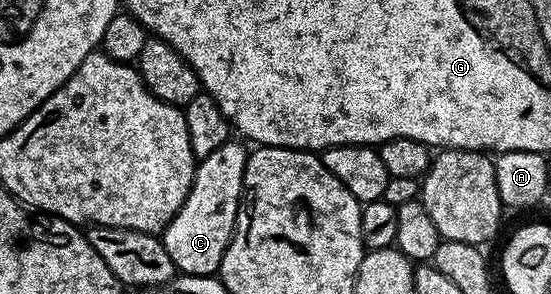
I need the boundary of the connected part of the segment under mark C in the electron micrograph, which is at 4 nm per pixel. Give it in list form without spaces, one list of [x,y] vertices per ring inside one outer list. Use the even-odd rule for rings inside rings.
[[[231,138],[224,146],[212,150],[212,154],[201,157],[194,170],[194,181],[188,190],[188,198],[184,198],[184,206],[172,218],[172,222],[160,234],[164,250],[168,250],[168,258],[172,258],[175,269],[188,276],[214,276],[222,267],[222,259],[230,239],[234,236],[234,223],[238,217],[238,205],[242,198],[242,183],[246,173],[246,157],[248,148],[245,143]]]

